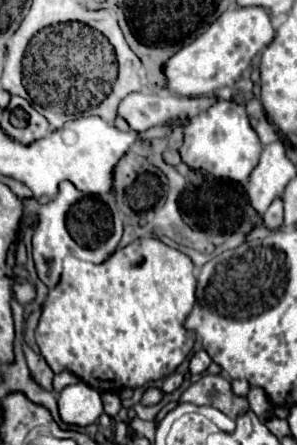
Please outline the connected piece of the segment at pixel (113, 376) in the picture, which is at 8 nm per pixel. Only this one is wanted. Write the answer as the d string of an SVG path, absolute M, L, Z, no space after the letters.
M153 237L135 239L101 265L67 257L61 283L49 291L35 331L41 355L55 373L71 371L97 391L105 387L137 389L149 381L163 379L183 363L193 347L193 333L185 329L183 321L195 305L195 287L193 261Z

